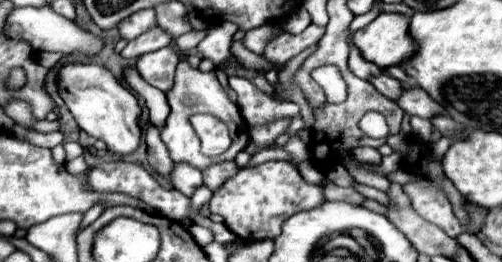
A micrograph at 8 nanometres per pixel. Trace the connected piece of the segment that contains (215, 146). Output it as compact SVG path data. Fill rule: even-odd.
M209 116L209 122L195 122L193 128L201 140L201 150L207 156L219 156L231 146L225 122L215 116Z

